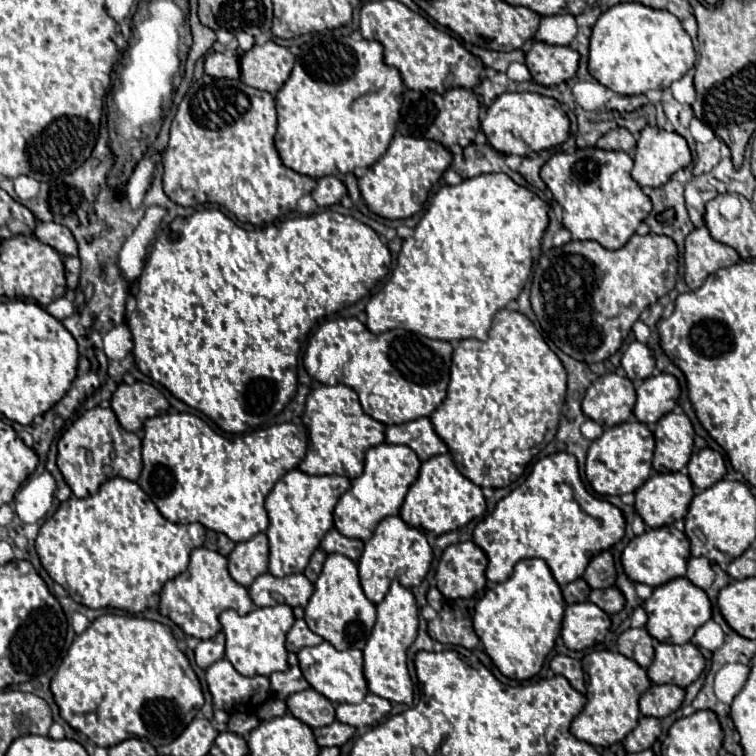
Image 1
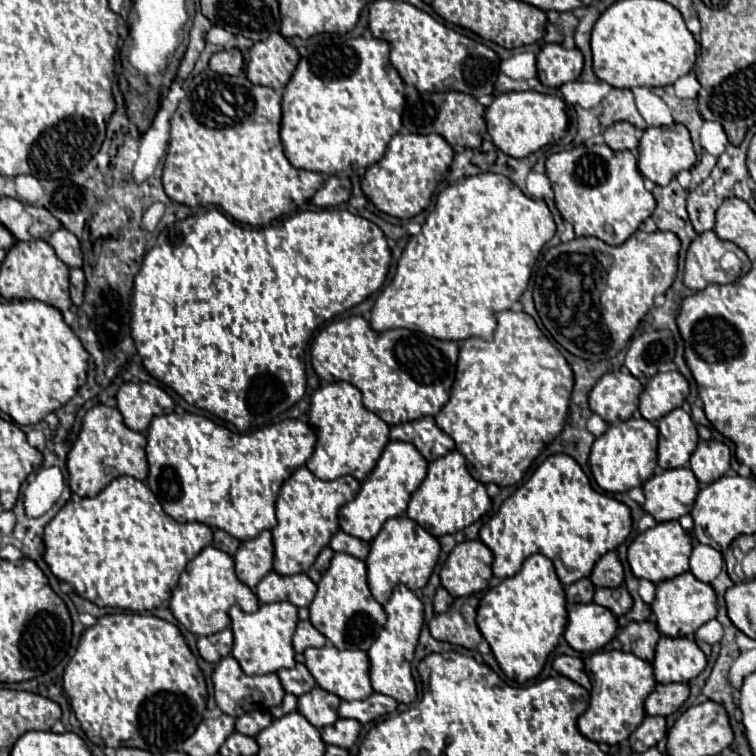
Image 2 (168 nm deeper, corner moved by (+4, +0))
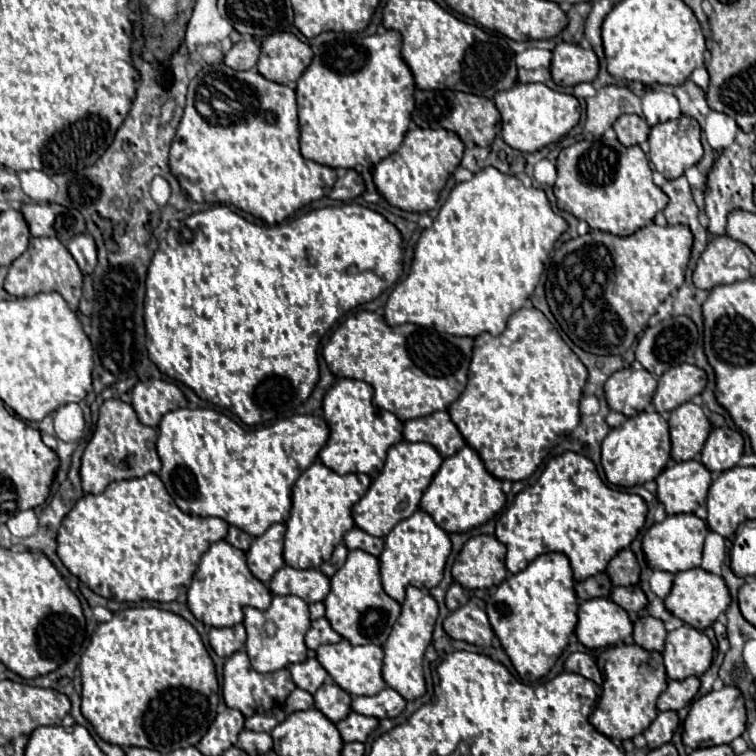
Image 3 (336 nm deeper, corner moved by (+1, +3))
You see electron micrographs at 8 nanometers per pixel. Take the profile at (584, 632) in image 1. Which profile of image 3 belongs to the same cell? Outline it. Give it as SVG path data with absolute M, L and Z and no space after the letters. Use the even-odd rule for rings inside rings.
M600 597L580 603L576 637L584 647L610 647L624 641L628 635L632 635L630 617L614 601Z

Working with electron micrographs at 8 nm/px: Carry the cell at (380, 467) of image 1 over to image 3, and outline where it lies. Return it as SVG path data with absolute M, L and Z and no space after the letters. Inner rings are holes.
M400 441L394 447L390 447L384 469L372 481L366 495L352 507L352 519L354 519L356 527L366 531L368 535L386 537L398 521L408 519L418 509L420 497L426 491L426 487L430 485L440 463L442 463L442 457L428 443Z

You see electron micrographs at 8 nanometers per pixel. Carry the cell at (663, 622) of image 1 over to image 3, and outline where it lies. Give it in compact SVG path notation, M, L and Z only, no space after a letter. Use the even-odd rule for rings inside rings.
M696 567L696 569L680 571L678 575L674 575L672 591L664 599L664 605L674 617L684 621L686 625L690 625L698 631L704 631L706 627L712 627L712 623L718 619L720 613L726 611L726 607L730 605L730 593L720 575L714 575L714 573L708 573L700 567Z

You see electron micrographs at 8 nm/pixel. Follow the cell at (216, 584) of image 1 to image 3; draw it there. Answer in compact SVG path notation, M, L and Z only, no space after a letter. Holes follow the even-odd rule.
M226 541L212 543L210 549L202 555L196 573L192 575L192 583L186 591L186 597L192 615L210 627L234 627L244 619L242 607L250 605L264 611L266 607L270 607L272 601L270 589L248 571L244 551L232 547Z

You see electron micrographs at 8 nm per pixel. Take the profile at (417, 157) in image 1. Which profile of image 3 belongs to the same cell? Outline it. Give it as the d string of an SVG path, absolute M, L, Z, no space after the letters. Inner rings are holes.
M412 129L406 133L400 149L374 167L374 185L378 193L394 207L410 213L422 213L436 207L438 195L450 173L460 165L464 143L446 129Z

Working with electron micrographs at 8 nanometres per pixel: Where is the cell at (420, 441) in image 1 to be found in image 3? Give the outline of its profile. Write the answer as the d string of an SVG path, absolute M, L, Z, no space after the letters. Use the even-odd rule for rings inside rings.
M436 411L432 415L406 421L404 423L404 439L430 443L432 447L438 449L438 453L442 457L450 457L466 445L464 437L456 429L456 425L450 421L450 415L446 411Z

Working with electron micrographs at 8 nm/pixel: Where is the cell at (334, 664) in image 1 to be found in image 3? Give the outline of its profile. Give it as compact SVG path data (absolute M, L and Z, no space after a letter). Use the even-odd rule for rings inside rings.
M346 639L340 643L320 645L316 649L318 663L328 671L332 681L350 695L376 695L386 687L382 679L382 647L378 645L350 645Z

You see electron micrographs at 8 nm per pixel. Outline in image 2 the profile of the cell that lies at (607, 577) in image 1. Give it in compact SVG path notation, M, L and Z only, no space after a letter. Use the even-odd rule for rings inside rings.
M607 552L593 568L591 582L595 586L605 586L605 588L617 588L623 584L625 570L623 564L619 562L617 552Z

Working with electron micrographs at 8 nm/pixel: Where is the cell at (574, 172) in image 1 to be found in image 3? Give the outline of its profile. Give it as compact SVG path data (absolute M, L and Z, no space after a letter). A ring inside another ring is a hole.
M614 133L612 139L598 137L562 149L556 165L558 179L554 183L554 195L558 209L586 221L590 229L628 237L646 227L668 203L662 189L652 183L652 169L644 151L638 145L624 147Z

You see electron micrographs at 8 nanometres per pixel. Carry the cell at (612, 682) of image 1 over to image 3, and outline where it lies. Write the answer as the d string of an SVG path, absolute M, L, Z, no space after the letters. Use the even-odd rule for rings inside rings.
M614 645L598 655L598 667L604 675L598 707L590 715L594 729L610 739L632 739L642 733L658 715L656 699L666 689L668 677L658 651L646 651L638 645Z

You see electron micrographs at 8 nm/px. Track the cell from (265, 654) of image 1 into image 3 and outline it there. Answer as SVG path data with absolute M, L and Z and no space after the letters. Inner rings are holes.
M296 595L274 597L272 605L266 611L244 607L244 627L246 627L246 653L250 657L250 665L258 673L270 673L284 669L292 663L302 663L306 659L306 645L304 633L310 627L308 603L298 599Z

